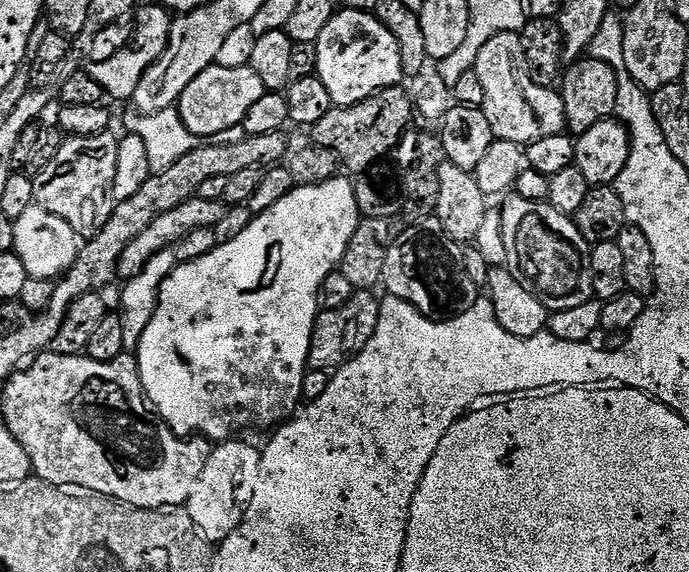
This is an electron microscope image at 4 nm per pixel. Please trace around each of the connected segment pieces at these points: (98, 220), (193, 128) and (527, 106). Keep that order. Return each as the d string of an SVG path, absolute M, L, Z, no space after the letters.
M112 134L99 136L74 136L65 139L65 144L56 152L56 157L34 176L35 203L58 214L81 238L97 236L106 226L114 207L111 193L118 166L120 140Z
M215 63L198 74L181 94L178 101L178 120L197 138L220 138L223 137L220 136L223 132L228 132L231 128L239 129L246 114L250 114L250 106L254 106L254 102L258 102L258 98L265 94L262 78L254 74L252 67L227 68Z
M504 32L486 42L478 54L474 70L478 74L478 82L482 82L482 107L495 139L527 146L542 138L561 135L568 128L563 95L532 75L528 60L524 57L524 37L521 33Z

